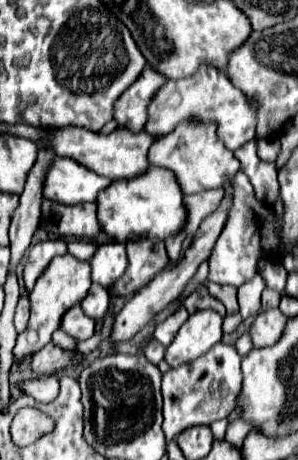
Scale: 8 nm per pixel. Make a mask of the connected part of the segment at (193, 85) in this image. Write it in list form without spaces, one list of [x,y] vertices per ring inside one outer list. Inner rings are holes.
[[[202,65],[198,71],[186,79],[166,83],[152,99],[148,107],[148,123],[146,131],[150,135],[166,135],[180,121],[188,117],[198,119],[214,119],[218,121],[218,135],[230,151],[236,151],[244,143],[256,137],[256,119],[254,119],[254,99],[250,99],[244,91],[238,91],[226,71],[218,71],[216,67]]]

